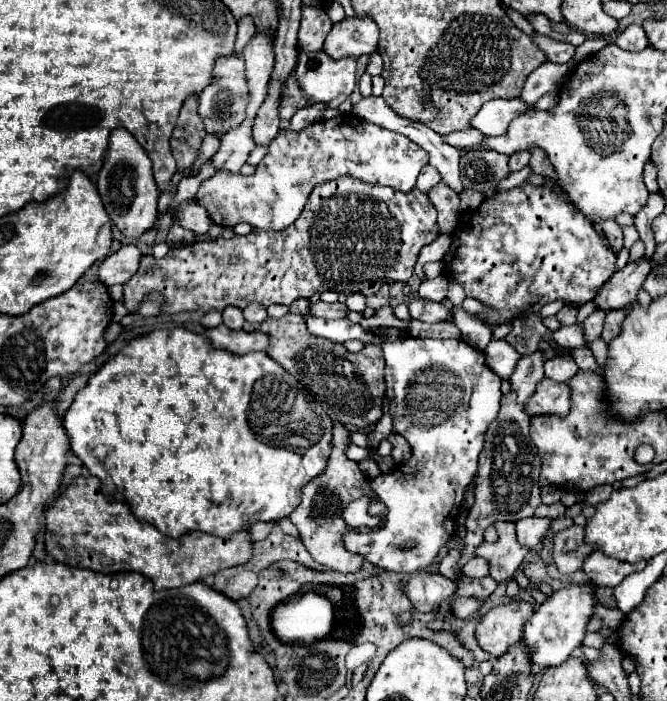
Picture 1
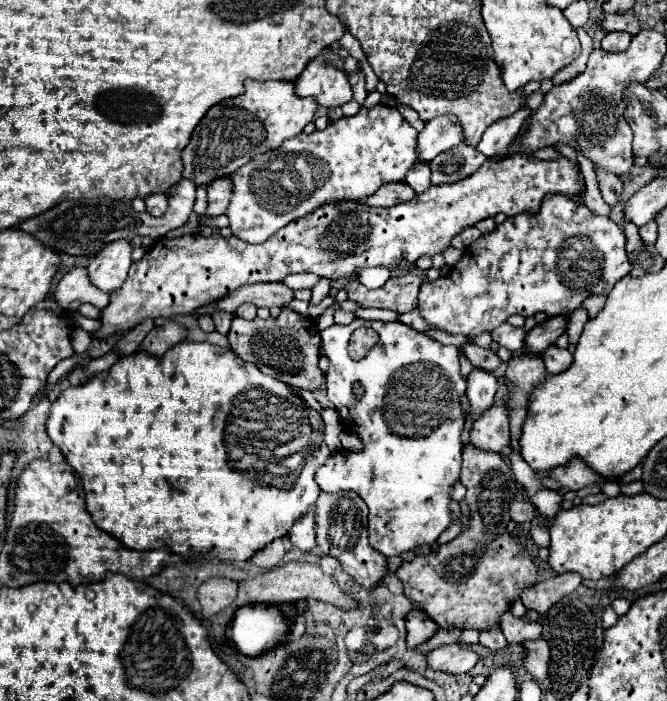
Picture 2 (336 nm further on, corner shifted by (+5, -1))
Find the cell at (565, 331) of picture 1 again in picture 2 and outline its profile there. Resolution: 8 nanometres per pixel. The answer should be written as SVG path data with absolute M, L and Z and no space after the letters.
M502 324L502 326L494 328L490 332L490 336L492 336L492 342L496 342L498 346L504 346L512 352L524 350L524 336L526 336L524 328L514 328L510 324Z

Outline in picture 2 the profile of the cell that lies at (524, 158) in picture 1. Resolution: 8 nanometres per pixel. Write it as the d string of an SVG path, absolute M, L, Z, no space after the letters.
M510 154L500 160L486 160L472 176L442 186L430 186L426 192L414 196L408 202L400 202L390 208L368 208L360 202L344 204L326 204L304 218L298 218L284 228L280 228L272 238L260 246L252 246L236 236L182 236L182 238L162 238L158 240L142 260L130 266L130 274L124 286L110 294L110 304L100 312L100 328L94 332L98 338L108 338L116 332L132 330L140 320L146 318L168 318L174 314L192 314L196 308L226 296L228 292L254 282L280 282L284 276L294 272L312 272L316 276L326 276L330 280L352 278L358 268L366 266L388 266L394 270L412 270L414 260L420 256L434 256L444 252L450 246L450 240L468 226L474 226L478 220L496 216L504 212L506 216L518 214L536 214L542 206L542 200L548 194L564 194L568 198L582 196L584 176L574 160L558 156L554 160L538 160L534 156Z

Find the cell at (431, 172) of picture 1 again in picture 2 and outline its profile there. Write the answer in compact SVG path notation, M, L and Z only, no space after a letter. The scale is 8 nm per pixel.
M414 164L412 170L404 176L402 182L408 184L416 194L426 192L432 186L430 184L430 168L428 168L428 164Z

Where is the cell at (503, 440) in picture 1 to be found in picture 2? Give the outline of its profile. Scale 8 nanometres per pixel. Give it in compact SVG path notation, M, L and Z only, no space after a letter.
M470 444L462 452L462 472L460 482L466 488L464 502L470 508L470 524L448 544L438 546L436 552L430 552L428 556L416 556L412 562L402 562L402 566L396 570L396 576L404 584L404 594L416 602L416 606L426 612L440 630L448 628L474 628L478 632L494 630L500 626L500 616L510 608L514 600L520 598L524 588L530 588L536 584L536 566L528 550L514 540L514 536L508 532L508 506L514 498L516 482L512 480L512 468L508 468L508 462L500 454L484 452L478 448L472 448Z

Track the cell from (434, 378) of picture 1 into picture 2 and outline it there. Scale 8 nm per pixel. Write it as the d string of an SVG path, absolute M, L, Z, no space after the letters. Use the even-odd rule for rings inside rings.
M354 320L348 326L334 324L322 330L320 336L324 338L322 344L330 360L330 368L326 372L328 400L338 410L344 428L354 432L362 440L364 448L362 452L342 450L338 454L332 454L318 468L314 478L324 492L353 491L360 494L368 506L368 538L372 548L376 548L384 556L398 556L422 544L436 544L438 536L452 522L448 504L462 462L460 434L464 428L464 408L460 406L460 396L466 394L466 380L462 380L460 376L456 346L434 342L426 334L416 332L400 322L368 322L368 326L374 326L374 330L380 334L380 340L362 360L354 362L346 354L346 346L354 328L358 326L362 326L362 320ZM354 382L362 386L362 396L354 396Z

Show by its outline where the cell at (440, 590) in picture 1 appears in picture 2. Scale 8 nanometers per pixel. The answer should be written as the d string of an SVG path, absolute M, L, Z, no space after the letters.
M320 492L316 500L316 544L320 550L332 558L336 558L344 572L348 572L360 586L364 588L374 588L382 580L382 576L388 572L386 568L386 558L376 552L368 544L368 508L364 500L356 492L336 492L336 494L326 494Z

